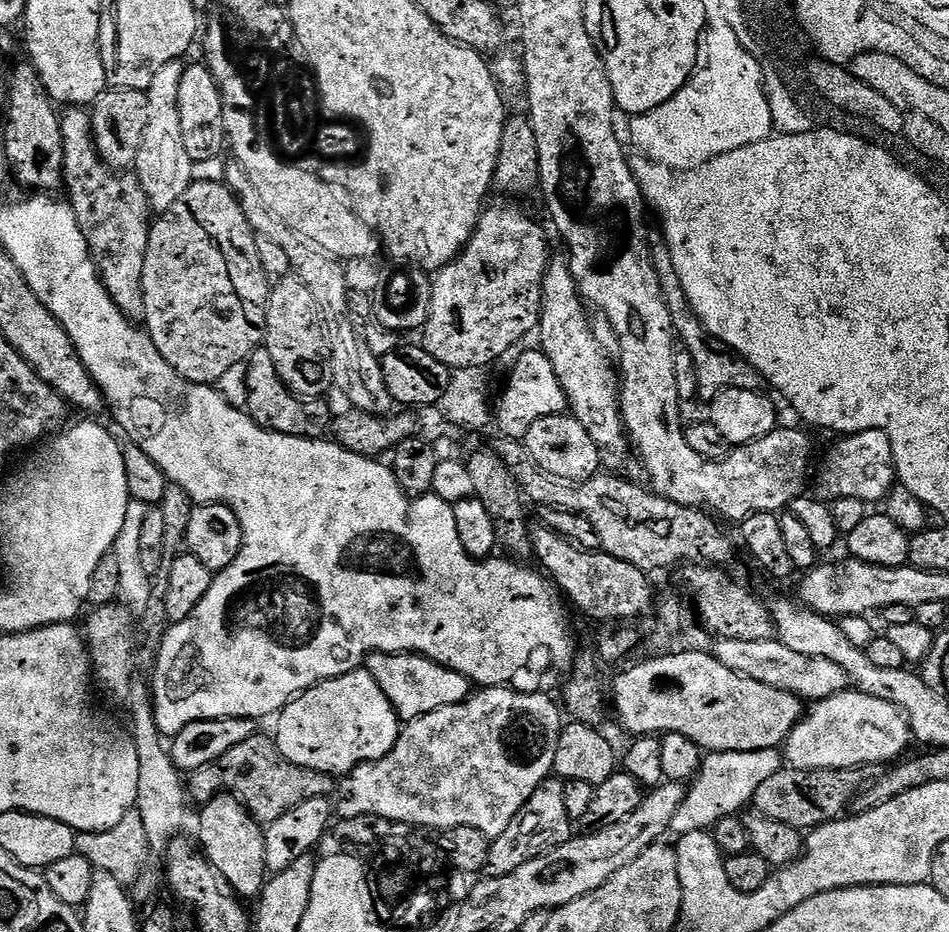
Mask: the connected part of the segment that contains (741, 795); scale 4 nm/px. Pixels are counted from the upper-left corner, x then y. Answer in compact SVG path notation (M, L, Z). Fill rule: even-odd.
M775 748L764 751L707 753L701 761L700 771L685 791L682 804L674 814L669 831L674 836L686 836L706 828L713 829L724 817L735 816L740 812L740 808L746 808L758 787L783 767L783 755Z

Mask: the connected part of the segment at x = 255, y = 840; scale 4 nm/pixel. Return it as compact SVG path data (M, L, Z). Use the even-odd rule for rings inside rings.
M215 796L209 804L199 809L201 830L198 841L204 849L203 855L213 868L222 874L224 883L237 897L259 897L266 883L264 866L264 828L237 802L233 796Z

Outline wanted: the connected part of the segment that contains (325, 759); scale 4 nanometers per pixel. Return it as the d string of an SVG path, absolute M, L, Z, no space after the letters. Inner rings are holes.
M367 670L348 672L301 692L275 717L276 749L294 766L340 778L368 760L381 760L400 736L401 721Z

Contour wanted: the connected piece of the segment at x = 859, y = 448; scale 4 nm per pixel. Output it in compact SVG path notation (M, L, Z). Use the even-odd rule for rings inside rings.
M860 431L837 440L823 458L817 476L815 473L815 499L827 504L840 499L859 499L867 504L885 501L898 478L889 436L884 431Z

